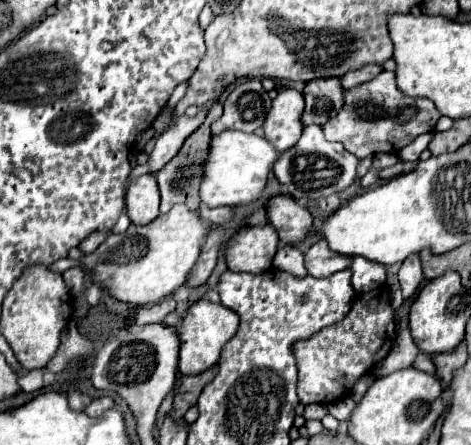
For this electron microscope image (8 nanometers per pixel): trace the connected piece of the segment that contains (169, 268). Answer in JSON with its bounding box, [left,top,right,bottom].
[70,203,208,305]

